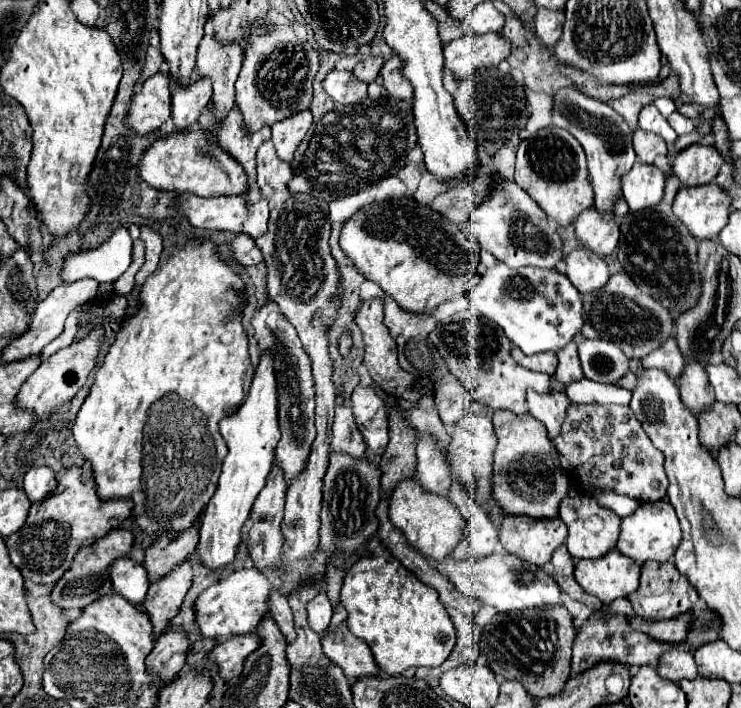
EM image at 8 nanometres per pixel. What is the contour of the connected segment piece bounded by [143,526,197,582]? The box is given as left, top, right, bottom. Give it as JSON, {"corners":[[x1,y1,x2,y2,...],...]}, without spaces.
{"corners":[[193,526,193,530,187,530,185,534,179,534,179,538,169,538,169,534,163,534,159,542,155,542,145,552,143,566,149,574,149,580,157,582,159,578,173,572,191,556,191,552,195,552,195,546,197,546,197,526]]}

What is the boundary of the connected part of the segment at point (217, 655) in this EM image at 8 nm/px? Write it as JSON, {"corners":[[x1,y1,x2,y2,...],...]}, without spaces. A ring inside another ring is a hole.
{"corners":[[243,634,243,636,233,636,223,642,219,642,207,658,219,668,219,676,223,680,233,680,241,674,245,658,259,646,257,634]]}

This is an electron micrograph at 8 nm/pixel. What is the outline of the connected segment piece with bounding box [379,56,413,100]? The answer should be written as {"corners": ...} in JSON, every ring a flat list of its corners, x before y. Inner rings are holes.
{"corners":[[397,56,387,60,379,74,383,78,383,88,389,96,399,98,399,100,411,100,413,98,413,88,409,86,409,80,401,74,401,62,397,62]]}

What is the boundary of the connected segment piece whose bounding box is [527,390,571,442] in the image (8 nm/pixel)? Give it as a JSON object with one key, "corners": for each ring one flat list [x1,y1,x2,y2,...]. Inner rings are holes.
{"corners":[[529,390,527,394,527,406,529,414,539,420,549,434,549,440,555,442,555,438,561,434,561,426,567,418,569,398,565,392,551,392,551,394,537,394]]}

